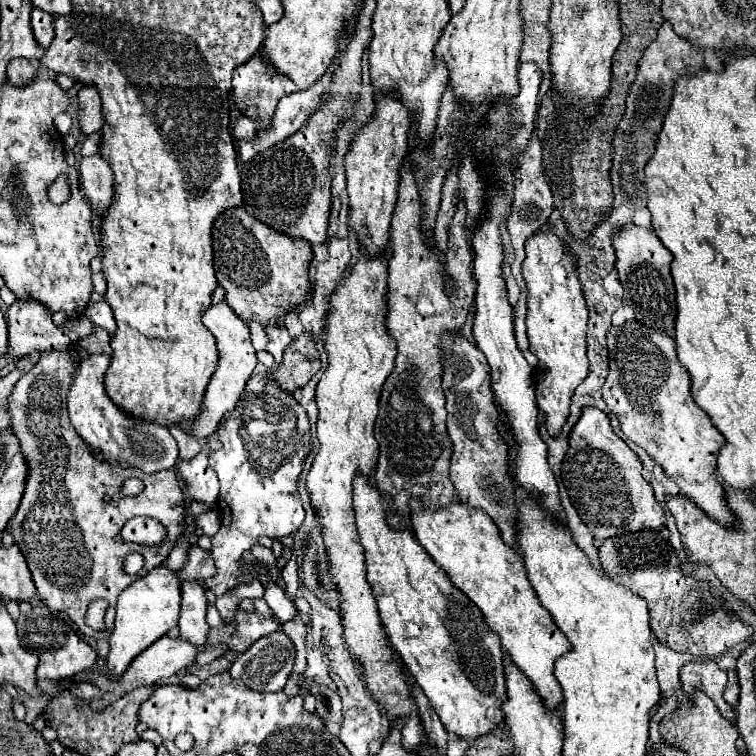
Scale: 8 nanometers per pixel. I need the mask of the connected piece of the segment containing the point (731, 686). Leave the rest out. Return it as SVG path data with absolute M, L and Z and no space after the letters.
M731 669L731 671L727 671L727 677L729 677L729 683L727 683L727 687L725 687L723 697L725 697L725 701L727 701L731 707L735 707L735 705L737 705L737 699L739 699L739 681L737 681L737 673Z

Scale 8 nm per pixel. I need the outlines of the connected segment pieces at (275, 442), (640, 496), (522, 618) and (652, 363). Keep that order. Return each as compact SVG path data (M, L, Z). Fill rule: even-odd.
M267 371L251 375L243 387L237 409L233 409L219 427L223 447L209 455L209 465L219 475L221 483L217 507L221 529L211 537L217 573L205 581L217 597L239 585L239 577L249 575L249 565L245 563L245 567L239 569L239 561L243 561L243 553L249 551L259 537L267 535L271 539L281 539L295 533L303 523L305 513L297 481L311 453L311 431L305 409L289 397L291 393L283 391Z
M595 407L585 409L573 427L569 451L561 467L561 479L559 495L569 519L571 535L579 549L587 553L595 569L601 569L597 559L597 545L601 541L629 531L661 531L665 527L665 511L655 501L653 487L643 477L639 457L619 435L615 435L609 417Z
M411 501L411 521L413 521L413 531L417 541L423 545L423 549L431 555L431 559L447 573L447 577L451 579L451 583L463 591L483 613L483 621L485 625L497 633L503 653L513 661L513 665L517 665L521 669L521 673L533 681L533 687L537 691L537 695L541 697L543 705L547 709L557 709L563 701L563 691L559 681L553 675L553 667L555 661L571 651L571 643L567 641L567 637L559 631L559 627L555 625L553 617L543 609L543 605L539 603L535 589L531 585L531 581L527 579L527 571L523 565L523 559L509 547L503 543L501 533L497 529L497 525L487 517L487 513L481 513L469 505L463 505L459 501L455 501L449 509L437 509L437 511L429 511L421 505L421 501Z
M629 321L623 327L611 327L607 347L609 347L609 375L603 385L603 399L609 405L609 409L615 409L623 433L631 441L635 441L641 449L645 449L653 457L653 461L663 467L665 475L679 485L681 493L689 501L693 501L703 513L707 513L715 523L723 527L737 525L737 517L727 507L725 489L715 473L717 453L725 445L725 437L709 421L709 415L693 401L689 393L689 373L677 359L675 339L671 339L665 333L645 329L637 321Z

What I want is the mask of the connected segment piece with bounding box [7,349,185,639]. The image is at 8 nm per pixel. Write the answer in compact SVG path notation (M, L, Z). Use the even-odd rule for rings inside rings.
M69 349L67 353L43 353L39 363L17 381L9 397L11 427L21 441L25 459L29 461L29 481L19 511L9 521L7 531L15 537L15 543L29 565L39 599L47 607L67 613L87 637L109 639L119 593L131 585L133 579L143 577L143 573L161 565L175 547L183 531L185 497L173 469L151 475L141 469L129 469L129 475L125 477L125 469L99 463L91 455L85 441L73 429L65 409L73 373L75 365L69 359ZM129 477L145 481L145 491L135 497L123 495L121 487ZM105 495L111 495L109 503L105 501ZM135 515L153 517L165 527L165 549L125 543L119 537L125 521ZM127 553L141 553L145 559L143 569L135 577L123 569ZM93 599L109 601L105 631L95 631L85 625L85 611Z

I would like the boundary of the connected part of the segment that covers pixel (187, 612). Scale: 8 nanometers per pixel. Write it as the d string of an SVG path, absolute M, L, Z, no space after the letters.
M183 581L181 591L183 591L181 617L179 617L181 639L195 645L197 649L205 649L209 635L209 625L205 621L207 615L205 589L197 581Z

